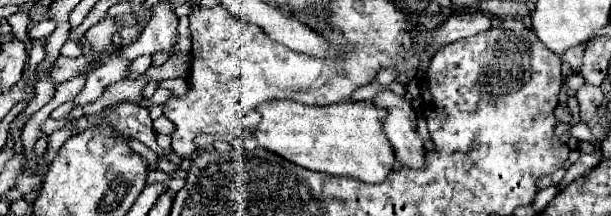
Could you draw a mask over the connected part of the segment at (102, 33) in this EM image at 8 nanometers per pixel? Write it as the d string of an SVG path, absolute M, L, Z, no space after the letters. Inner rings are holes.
M104 18L104 20L100 20L96 26L92 26L86 32L86 40L92 44L92 50L94 50L94 56L96 58L100 56L100 52L108 44L112 44L112 36L114 36L116 30L120 30L120 26L116 26L112 18Z

